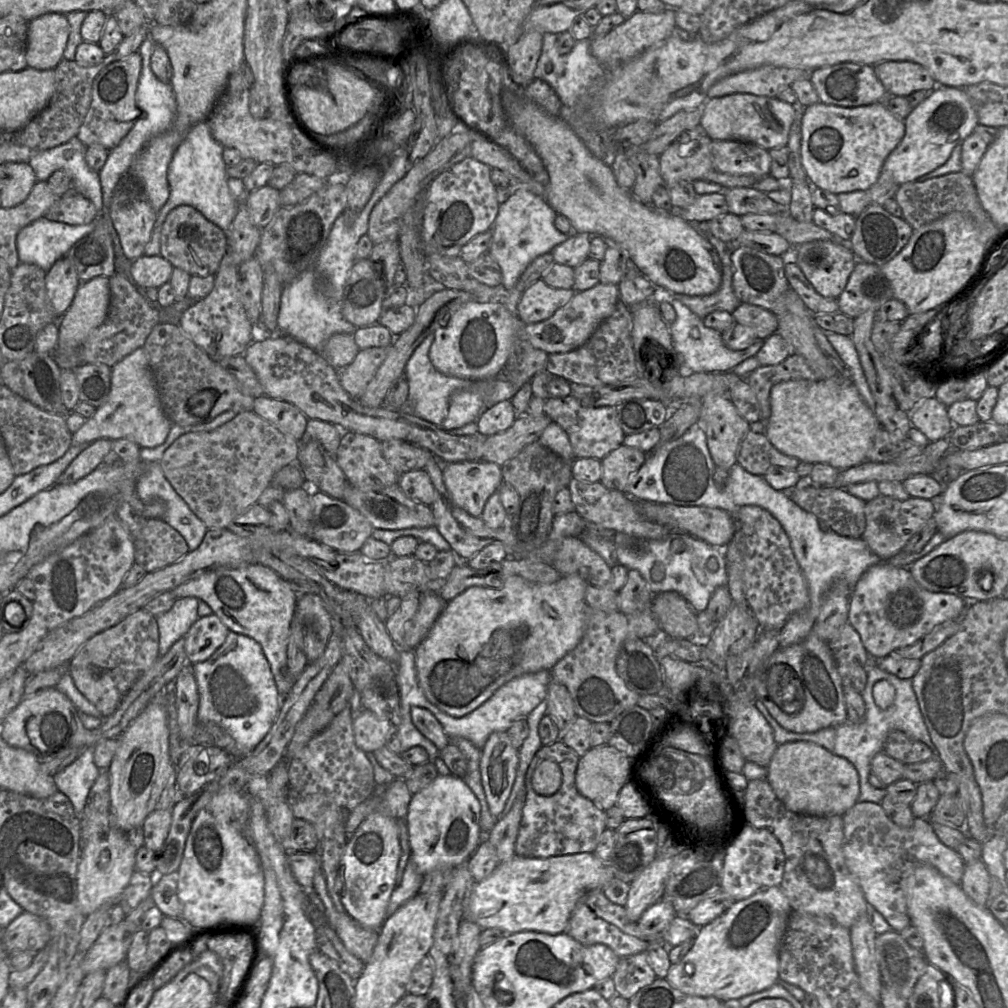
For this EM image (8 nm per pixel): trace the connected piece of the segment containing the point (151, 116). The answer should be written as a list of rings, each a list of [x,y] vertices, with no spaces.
[[[148,37],[138,50],[142,57],[142,70],[136,91],[136,103],[140,110],[140,115],[120,143],[109,150],[106,162],[99,171],[103,207],[106,210],[109,207],[112,195],[120,178],[129,170],[135,156],[151,138],[166,131],[176,117],[176,99],[171,83],[161,82],[151,68],[151,56],[154,50],[154,44],[152,39]]]

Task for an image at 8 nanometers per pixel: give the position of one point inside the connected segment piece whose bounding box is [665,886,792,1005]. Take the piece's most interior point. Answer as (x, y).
(737, 954)

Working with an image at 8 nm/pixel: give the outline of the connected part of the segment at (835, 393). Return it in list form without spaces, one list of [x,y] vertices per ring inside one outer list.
[[[840,375],[825,380],[789,380],[774,385],[770,392],[771,414],[766,422],[766,436],[781,453],[801,462],[824,463],[845,470],[866,461],[880,424],[874,412],[862,400],[849,378]]]

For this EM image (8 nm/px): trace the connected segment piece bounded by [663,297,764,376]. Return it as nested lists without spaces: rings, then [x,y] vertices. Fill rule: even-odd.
[[[664,297],[671,303],[676,311],[676,319],[669,324],[672,336],[673,348],[680,361],[679,375],[690,375],[692,373],[711,373],[732,371],[737,365],[750,357],[754,357],[763,346],[763,340],[758,340],[753,345],[744,350],[733,351],[724,345],[722,333],[706,327],[703,319],[693,313],[687,306],[678,300]]]

